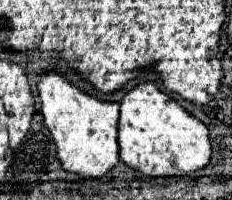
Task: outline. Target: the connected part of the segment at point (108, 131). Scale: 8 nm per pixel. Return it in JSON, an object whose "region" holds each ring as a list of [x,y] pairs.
{"region":[[[59,73],[39,75],[37,89],[41,99],[43,123],[51,131],[61,167],[65,171],[77,173],[81,179],[103,179],[119,163],[119,147],[117,147],[119,105],[103,103],[93,95],[79,91]]]}

